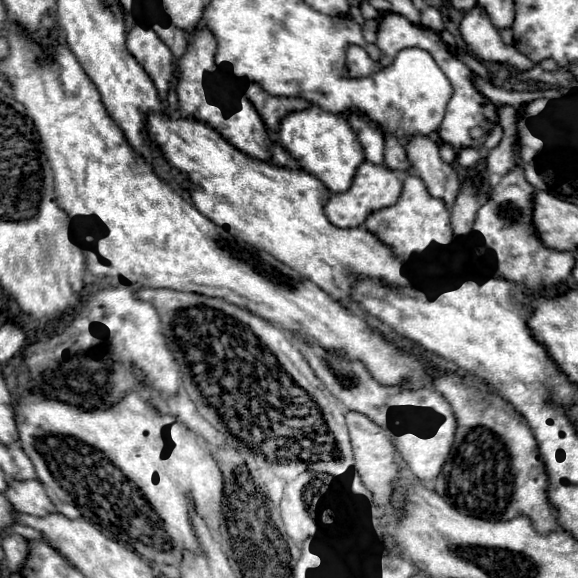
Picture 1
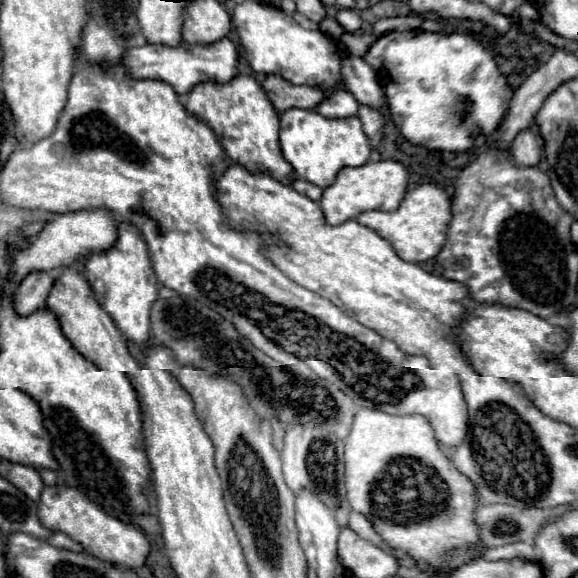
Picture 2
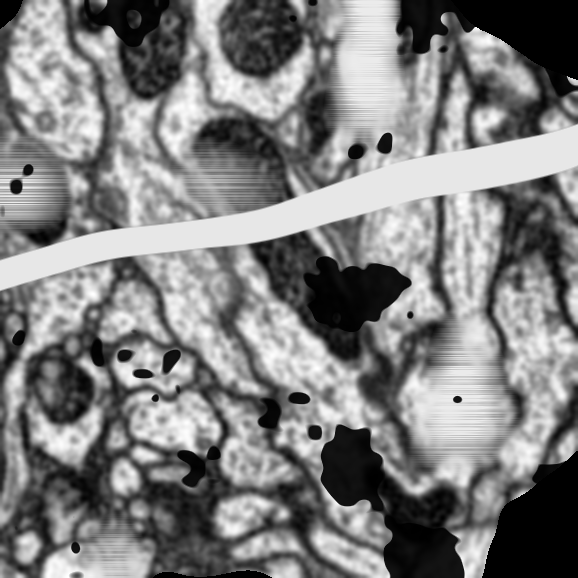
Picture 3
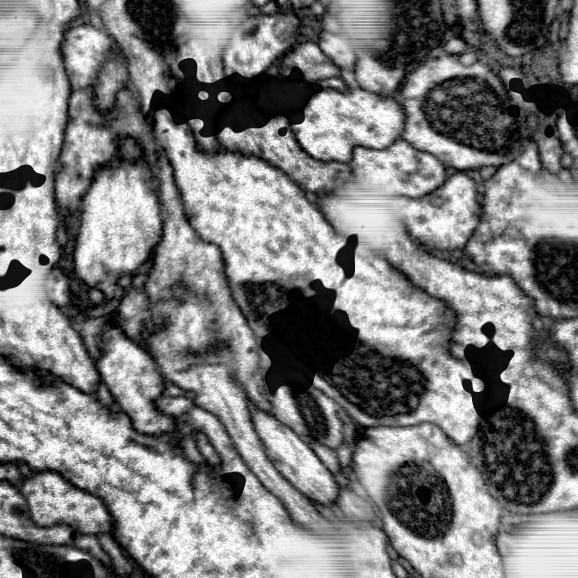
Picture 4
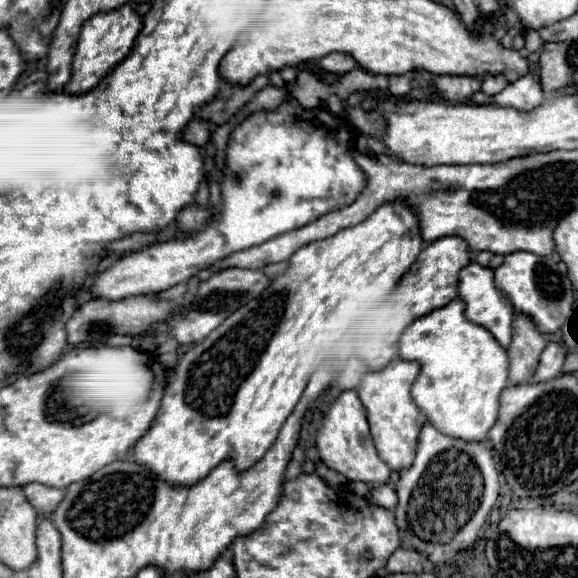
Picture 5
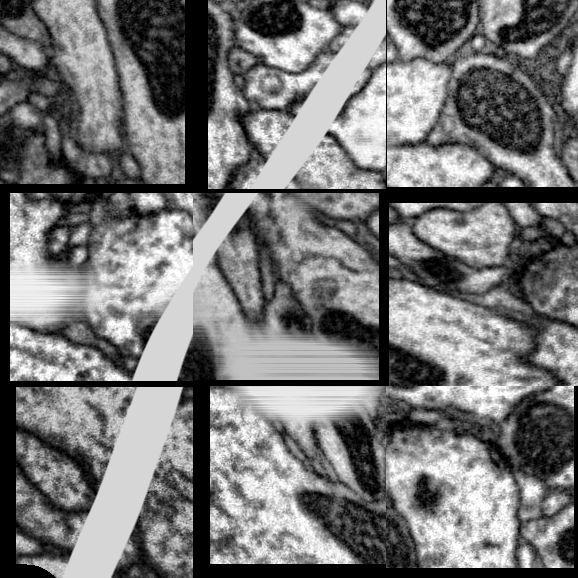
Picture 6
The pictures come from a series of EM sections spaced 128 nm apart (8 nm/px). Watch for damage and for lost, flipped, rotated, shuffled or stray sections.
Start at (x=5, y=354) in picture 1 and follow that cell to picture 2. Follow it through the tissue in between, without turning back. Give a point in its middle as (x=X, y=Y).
(x=34, y=291)

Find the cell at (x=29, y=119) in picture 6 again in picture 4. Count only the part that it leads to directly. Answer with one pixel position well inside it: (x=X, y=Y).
(x=376, y=358)

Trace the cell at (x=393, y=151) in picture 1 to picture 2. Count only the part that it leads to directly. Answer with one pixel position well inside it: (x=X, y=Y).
(x=373, y=119)

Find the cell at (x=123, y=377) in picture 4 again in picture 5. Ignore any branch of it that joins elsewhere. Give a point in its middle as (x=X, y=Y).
(x=197, y=134)

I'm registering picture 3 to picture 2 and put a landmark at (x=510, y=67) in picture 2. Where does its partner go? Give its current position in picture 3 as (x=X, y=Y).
(x=6, y=396)

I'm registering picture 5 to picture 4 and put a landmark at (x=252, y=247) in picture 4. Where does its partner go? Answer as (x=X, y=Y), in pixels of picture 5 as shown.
(x=347, y=249)

